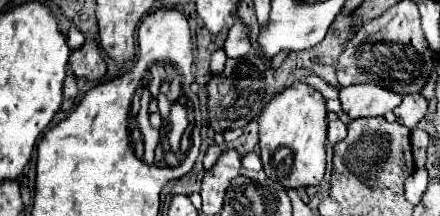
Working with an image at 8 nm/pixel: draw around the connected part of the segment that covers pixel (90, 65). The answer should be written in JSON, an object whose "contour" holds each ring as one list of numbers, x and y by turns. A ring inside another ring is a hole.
{"contour":[[88,40,88,42,84,42,82,48,74,50,70,54,68,64,70,64,70,70,76,78,100,80,106,74,106,64,104,64,98,44,94,40]]}

